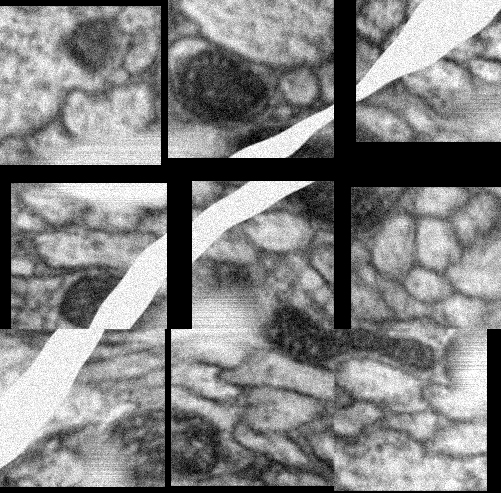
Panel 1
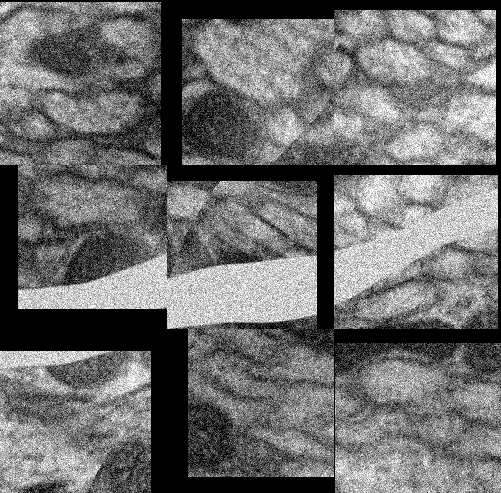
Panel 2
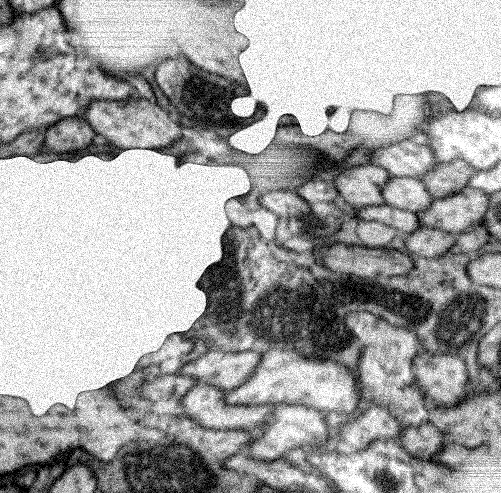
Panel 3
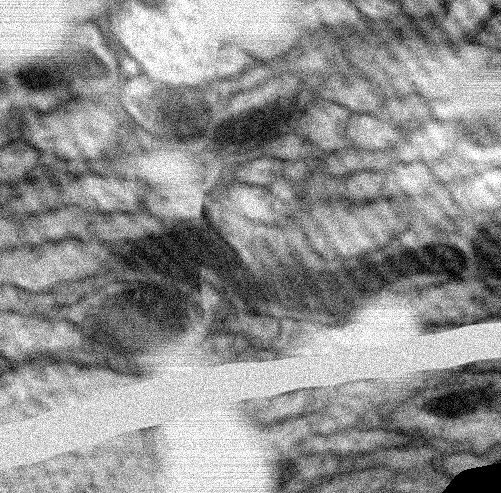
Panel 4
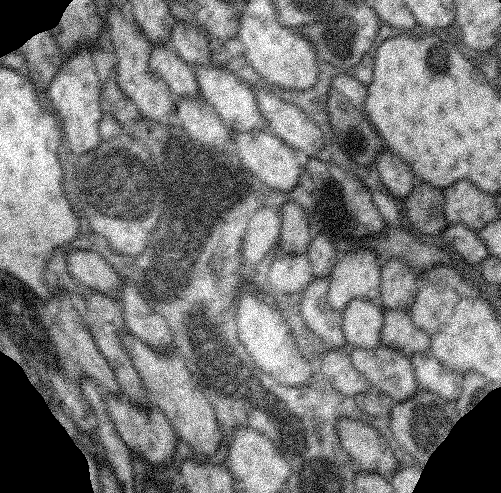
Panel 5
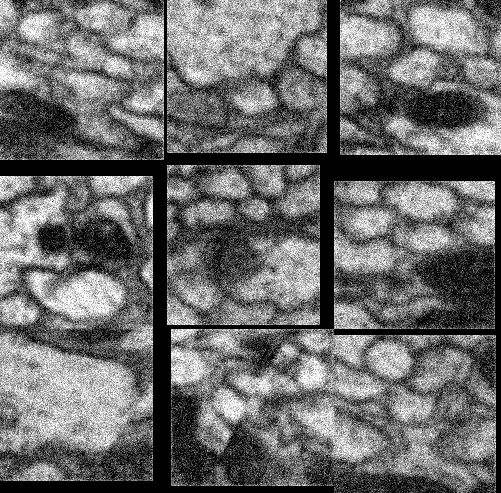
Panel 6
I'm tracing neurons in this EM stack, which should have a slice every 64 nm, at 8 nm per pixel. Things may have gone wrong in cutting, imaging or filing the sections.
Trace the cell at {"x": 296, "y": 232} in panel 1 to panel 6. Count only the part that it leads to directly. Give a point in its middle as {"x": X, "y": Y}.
{"x": 489, "y": 226}

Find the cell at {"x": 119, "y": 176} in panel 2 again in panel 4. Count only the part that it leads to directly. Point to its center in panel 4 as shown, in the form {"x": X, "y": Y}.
{"x": 62, "y": 223}

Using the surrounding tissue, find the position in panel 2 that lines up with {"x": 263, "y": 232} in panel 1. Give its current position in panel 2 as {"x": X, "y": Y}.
{"x": 179, "y": 202}

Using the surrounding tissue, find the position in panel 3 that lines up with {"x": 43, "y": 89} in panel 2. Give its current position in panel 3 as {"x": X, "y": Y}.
{"x": 103, "y": 98}

